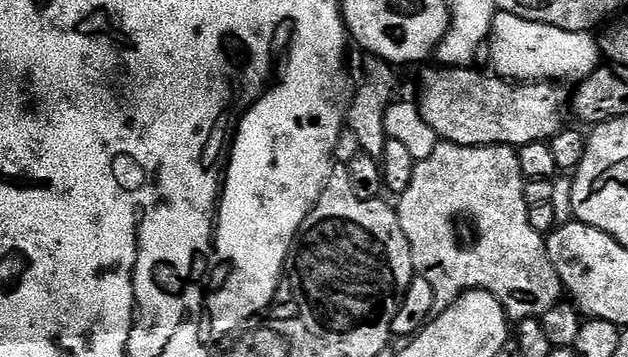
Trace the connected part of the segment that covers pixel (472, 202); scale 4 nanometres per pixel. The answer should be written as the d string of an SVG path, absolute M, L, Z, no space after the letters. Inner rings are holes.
M437 141L434 152L430 152L430 156L426 156L426 160L422 160L416 164L414 168L414 180L410 180L410 188L406 188L406 192L402 192L398 195L400 206L397 205L395 211L397 216L400 217L402 232L406 232L406 240L410 240L410 256L412 257L412 269L415 277L426 280L430 283L430 288L434 288L433 318L442 316L442 312L446 312L446 308L450 308L450 304L454 304L458 301L467 290L492 291L492 295L502 304L504 313L516 324L525 322L527 318L540 319L546 312L550 312L552 306L556 306L561 302L565 288L560 283L558 272L554 272L554 264L550 264L548 243L545 235L534 232L534 228L530 228L530 216L528 215L529 205L524 195L525 181L524 173L520 167L519 153L511 146L459 146L458 144ZM463 214L469 214L472 218L492 218L492 238L486 239L485 242L478 243L477 246L460 246L459 240L456 239L456 218L462 217Z

